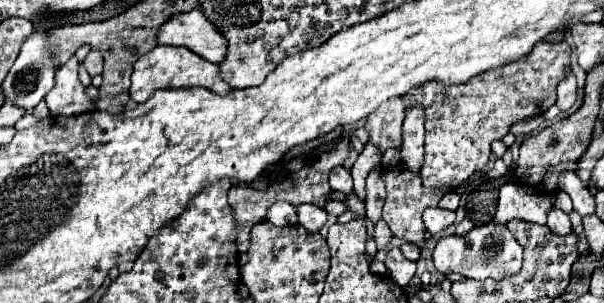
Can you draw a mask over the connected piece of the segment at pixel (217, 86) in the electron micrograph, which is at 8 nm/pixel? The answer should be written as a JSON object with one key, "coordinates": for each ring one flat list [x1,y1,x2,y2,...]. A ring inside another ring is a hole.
{"coordinates":[[158,45,150,53,142,55,134,63,134,73,132,73,132,85,130,85,130,97,136,103,144,103,150,99,150,95,158,89,184,89,184,87,206,87,218,95,226,95,232,91,232,87,222,81,220,77,220,67,202,59,200,55,194,55,186,47,166,47]]}

